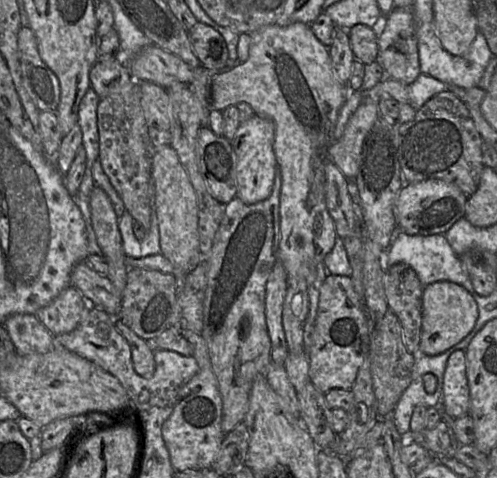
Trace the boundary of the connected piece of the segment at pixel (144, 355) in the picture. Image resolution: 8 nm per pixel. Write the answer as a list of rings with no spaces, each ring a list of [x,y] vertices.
[[[119,319],[115,325],[120,334],[129,342],[132,348],[133,366],[139,375],[149,379],[155,370],[154,351],[155,347],[137,336],[127,325]]]

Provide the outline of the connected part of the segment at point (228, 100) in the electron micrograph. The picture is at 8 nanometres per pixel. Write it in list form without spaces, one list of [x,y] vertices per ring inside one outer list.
[[[296,22],[279,26],[274,23],[251,35],[249,58],[215,74],[210,89],[210,108],[222,111],[229,106],[246,103],[256,114],[267,117],[275,125],[273,149],[281,174],[280,241],[277,255],[278,262],[283,265],[289,277],[303,266],[323,261],[338,238],[335,223],[326,206],[325,174],[329,150],[335,142],[334,131],[339,110],[350,90],[335,76],[328,47],[318,40],[310,24]]]

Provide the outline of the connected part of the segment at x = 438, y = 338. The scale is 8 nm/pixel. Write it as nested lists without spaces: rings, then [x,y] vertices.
[[[440,281],[424,287],[422,296],[422,327],[419,349],[427,355],[439,355],[462,341],[475,327],[478,305],[462,286]]]

